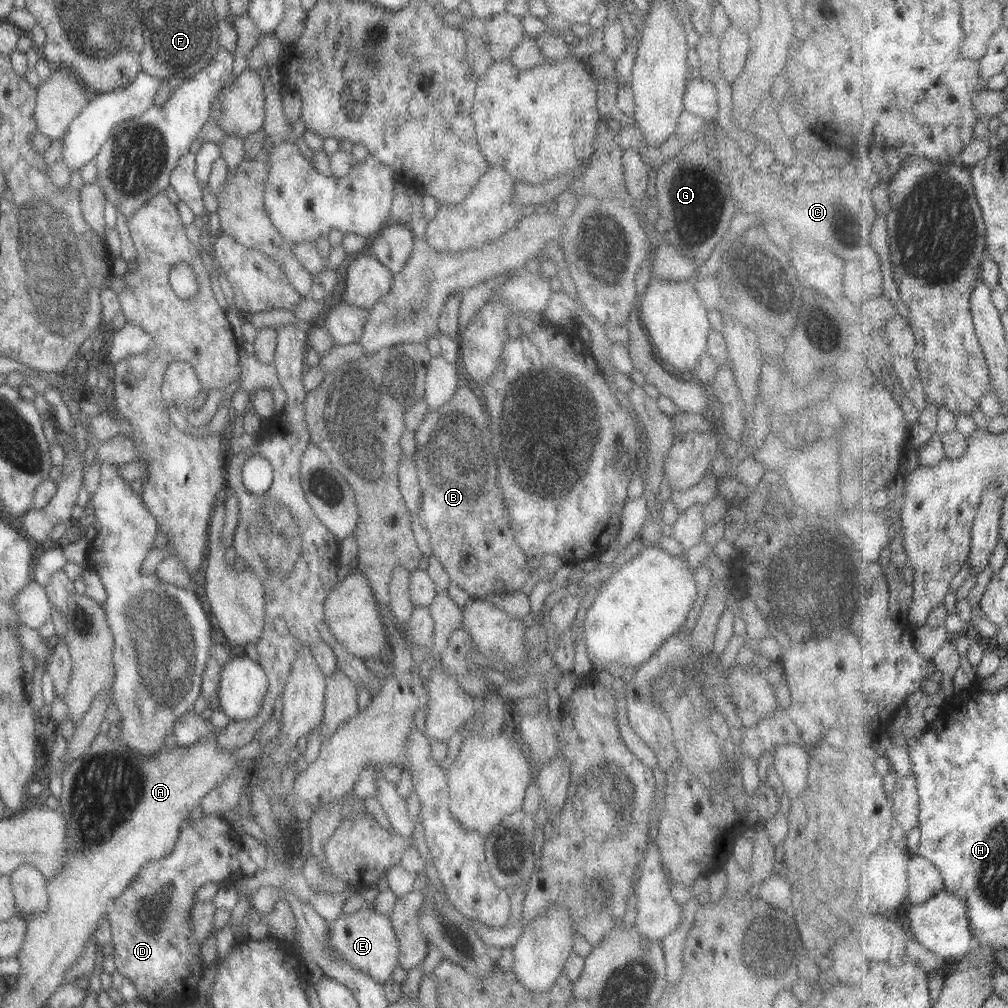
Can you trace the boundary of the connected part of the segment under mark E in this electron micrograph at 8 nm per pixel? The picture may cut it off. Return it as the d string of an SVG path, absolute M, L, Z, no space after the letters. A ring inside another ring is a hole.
M365 907L348 914L341 913L326 924L326 936L326 944L338 960L382 986L390 980L391 970L397 964L398 944L388 915Z

